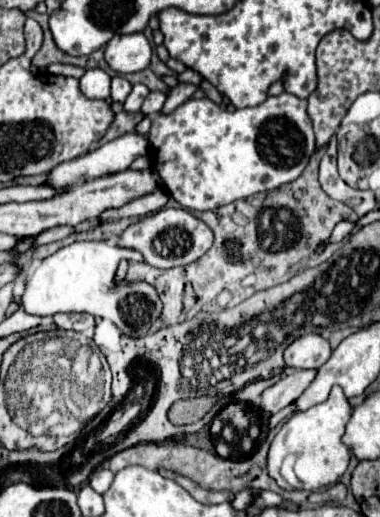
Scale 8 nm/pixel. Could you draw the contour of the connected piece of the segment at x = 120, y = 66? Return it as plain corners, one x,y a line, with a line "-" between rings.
142,32
116,34
116,38
112,38
112,42
108,42
108,46
104,48
106,64
120,74
140,72
148,68
150,56
152,56
152,48

